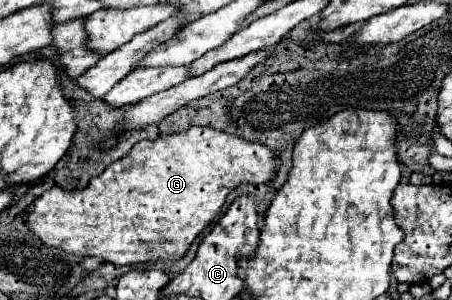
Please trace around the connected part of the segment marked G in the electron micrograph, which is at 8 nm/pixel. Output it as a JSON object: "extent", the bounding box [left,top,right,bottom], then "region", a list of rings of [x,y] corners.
{"extent":[24,127,280,265],"region":[[[190,127],[188,131],[184,133],[176,133],[176,135],[166,135],[166,137],[158,137],[154,141],[138,141],[128,155],[124,155],[120,161],[114,161],[110,167],[106,167],[106,171],[98,177],[92,177],[92,181],[88,183],[86,189],[82,191],[64,191],[60,189],[58,185],[52,187],[50,191],[46,191],[42,197],[38,197],[34,201],[34,209],[24,213],[26,221],[28,221],[28,227],[30,231],[40,237],[42,243],[50,245],[50,247],[58,247],[62,251],[68,251],[68,253],[74,253],[74,255],[82,255],[82,257],[88,257],[88,255],[96,255],[96,257],[102,257],[104,261],[108,263],[114,263],[114,265],[130,265],[130,263],[146,263],[146,261],[178,261],[186,255],[188,247],[192,245],[192,241],[196,239],[196,235],[200,235],[212,221],[214,217],[220,213],[226,197],[230,191],[234,191],[238,185],[242,183],[252,183],[252,185],[260,185],[260,183],[270,183],[274,181],[276,173],[280,169],[280,159],[278,159],[278,153],[268,149],[266,145],[260,145],[256,141],[244,141],[236,135],[228,135],[228,133],[222,133],[222,131],[214,131],[210,127]]]}

